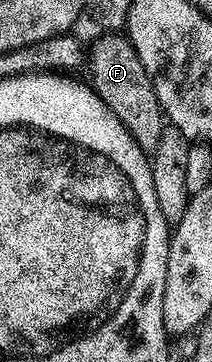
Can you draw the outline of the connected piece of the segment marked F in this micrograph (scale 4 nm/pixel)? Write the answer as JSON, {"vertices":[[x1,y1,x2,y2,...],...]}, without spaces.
{"vertices":[[120,32,106,33,94,40,87,53,87,65,89,61,89,83,92,89,103,99,107,107,115,112,116,118,119,119,128,133,139,143,142,150,151,153,158,145,161,133,165,126,161,105,158,103,158,97,155,95,152,76,146,71,145,65,141,64,138,53,135,51,133,44,129,41,128,36]]}

